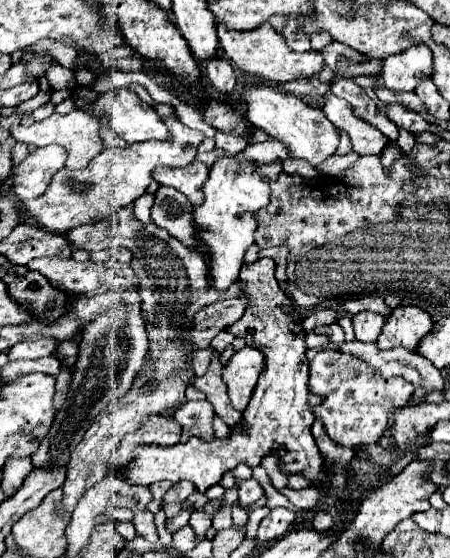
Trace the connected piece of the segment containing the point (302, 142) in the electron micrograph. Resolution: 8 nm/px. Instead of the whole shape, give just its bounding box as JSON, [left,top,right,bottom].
[244,85,340,167]

